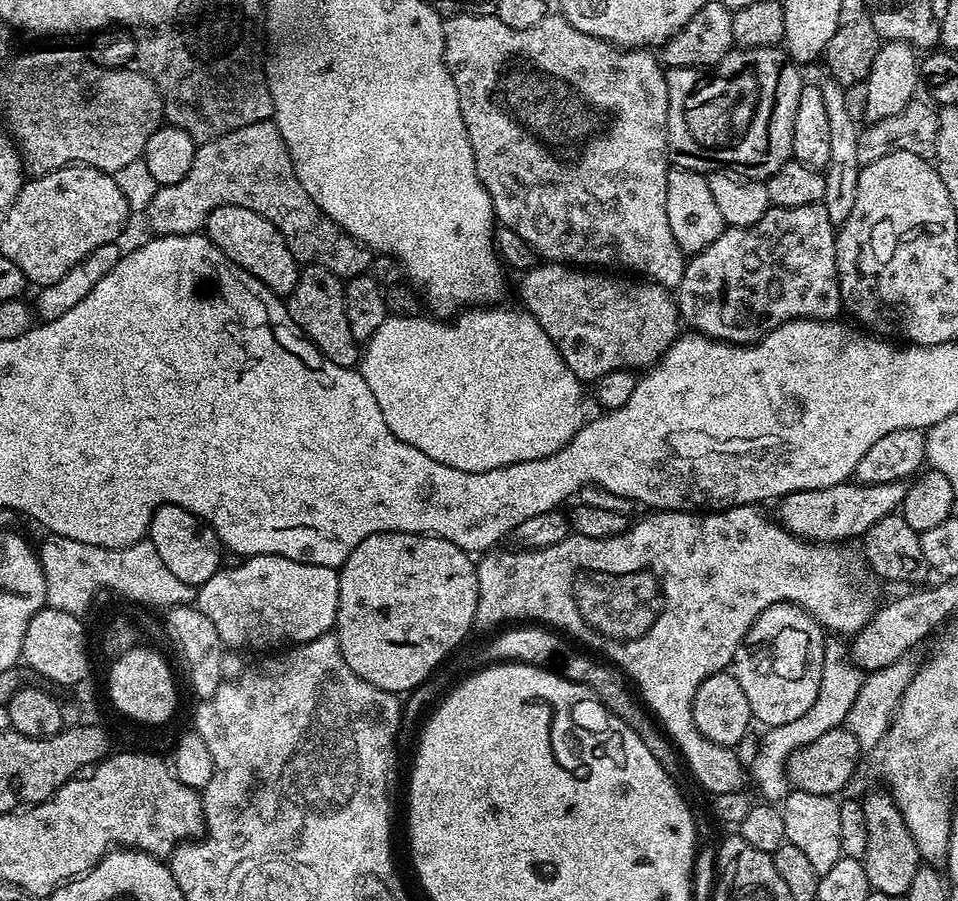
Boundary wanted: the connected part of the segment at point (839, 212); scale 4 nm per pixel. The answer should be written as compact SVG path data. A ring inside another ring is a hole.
M831 78L825 81L820 84L820 89L822 98L826 101L826 118L830 121L830 162L827 168L823 169L826 194L822 203L830 222L833 226L839 226L846 222L846 218L850 218L854 202L858 199L858 178L862 167L858 162L858 138L862 128L850 118L852 108L844 97L845 89Z

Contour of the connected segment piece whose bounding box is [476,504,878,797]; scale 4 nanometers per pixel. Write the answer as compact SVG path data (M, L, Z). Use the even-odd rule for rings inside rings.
M739 504L733 508L722 508L719 510L693 510L690 512L656 510L651 514L644 514L648 516L642 517L637 524L635 521L624 533L614 537L599 540L598 538L570 534L562 542L558 542L554 546L533 548L531 550L511 550L512 552L496 550L491 554L481 555L476 564L476 573L478 574L476 624L479 627L493 627L492 629L495 629L497 626L507 625L509 622L535 622L540 626L551 626L553 629L563 633L565 637L567 637L566 635L573 636L574 639L581 640L582 643L589 644L592 648L597 648L602 655L609 656L609 658L604 658L611 661L629 681L632 679L636 683L636 688L640 691L641 698L648 703L649 709L647 708L647 711L655 717L659 727L663 729L668 739L678 749L686 768L692 771L693 778L706 791L712 792L711 795L713 797L730 794L731 792L740 792L743 789L744 776L746 780L746 768L745 765L741 764L739 756L736 755L732 748L710 742L700 733L698 726L694 726L692 703L694 702L694 694L698 694L698 686L702 686L702 682L707 676L725 671L735 661L736 651L740 648L744 635L750 630L750 626L758 617L770 606L785 602L798 604L820 623L821 628L829 633L839 634L844 638L851 638L856 633L861 632L872 620L872 616L878 609L876 590L872 585L864 581L867 576L870 576L870 569L863 555L857 549L855 552L852 546L845 546L843 543L813 544L807 540L800 540L797 536L791 536L780 525L779 519L772 517L771 520L762 509L763 507L755 504Z

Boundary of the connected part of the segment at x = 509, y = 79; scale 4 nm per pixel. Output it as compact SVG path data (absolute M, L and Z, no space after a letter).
M462 14L461 16L449 16L444 20L444 60L466 56L468 60L462 64L472 64L472 66L476 66L478 72L482 72L476 76L486 76L486 78L466 78L468 82L476 80L472 84L486 84L484 96L478 94L476 98L470 98L472 102L464 102L466 108L468 108L468 104L482 106L486 102L488 92L494 86L494 78L496 78L496 86L518 86L518 92L532 92L532 94L522 94L522 96L532 96L532 98L524 98L518 108L514 108L514 102L512 102L512 88L506 88L502 92L492 92L492 96L500 96L500 104L502 104L500 114L496 114L494 108L490 108L490 104L488 104L488 108L476 108L476 110L470 108L468 118L462 116L464 125L470 126L470 130L466 130L466 134L470 138L470 146L474 150L476 173L490 194L495 219L503 227L514 230L514 234L526 238L526 242L530 242L537 257L543 258L545 261L569 266L599 266L604 270L625 268L628 271L625 273L647 278L651 283L661 284L663 288L672 290L682 282L686 253L678 246L678 242L674 242L674 233L670 230L670 218L666 218L666 182L670 167L668 91L664 77L665 69L659 59L653 53L651 56L650 53L651 51L648 50L617 48L615 44L609 44L607 40L599 40L590 34L582 34L582 30L578 30L562 14L546 15L542 18L542 22L538 22L538 26L534 26L530 30L514 30L510 26L506 26L506 22L502 22L495 14L486 16Z

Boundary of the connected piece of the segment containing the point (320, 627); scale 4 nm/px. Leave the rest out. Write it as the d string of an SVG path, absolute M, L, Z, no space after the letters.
M250 556L234 569L221 567L205 584L199 585L194 604L202 614L206 614L206 618L210 618L210 622L214 622L214 630L218 630L220 643L225 649L276 650L329 635L336 626L339 593L340 573L335 568L298 562L285 556Z

